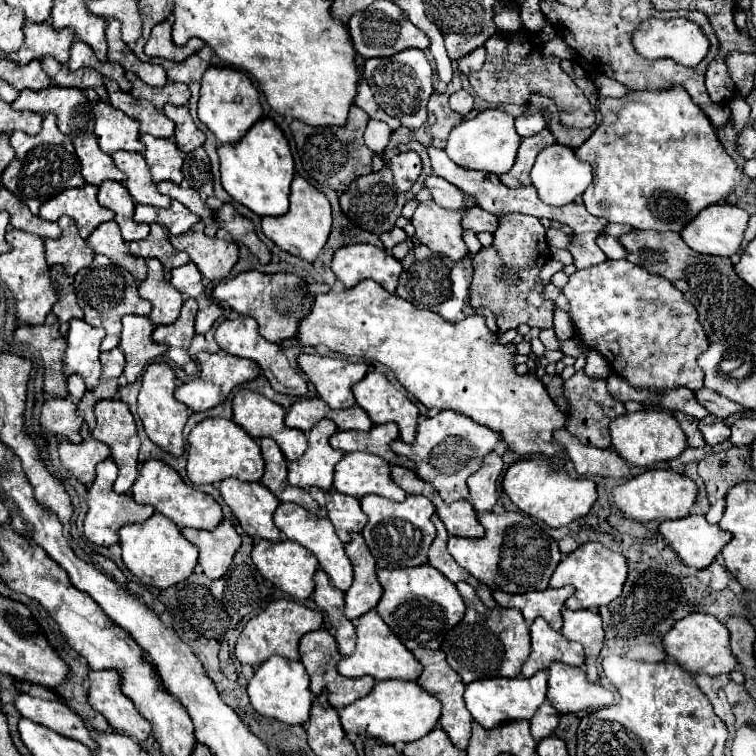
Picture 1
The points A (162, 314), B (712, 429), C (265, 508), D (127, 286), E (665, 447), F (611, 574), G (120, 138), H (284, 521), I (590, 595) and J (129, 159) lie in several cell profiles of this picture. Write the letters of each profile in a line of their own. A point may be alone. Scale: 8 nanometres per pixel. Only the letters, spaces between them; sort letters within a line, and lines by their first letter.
A
B
C
D
E
F I
G
H
J

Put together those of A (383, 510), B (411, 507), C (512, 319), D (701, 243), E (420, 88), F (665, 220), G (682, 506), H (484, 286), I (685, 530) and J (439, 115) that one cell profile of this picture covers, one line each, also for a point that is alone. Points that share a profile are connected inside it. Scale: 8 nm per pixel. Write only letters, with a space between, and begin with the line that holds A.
A B
C H
D
E
F
G
I
J

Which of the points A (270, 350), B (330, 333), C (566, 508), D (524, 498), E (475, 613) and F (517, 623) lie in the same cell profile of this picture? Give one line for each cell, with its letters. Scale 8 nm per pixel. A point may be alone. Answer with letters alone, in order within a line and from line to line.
A
B
C D
E F

